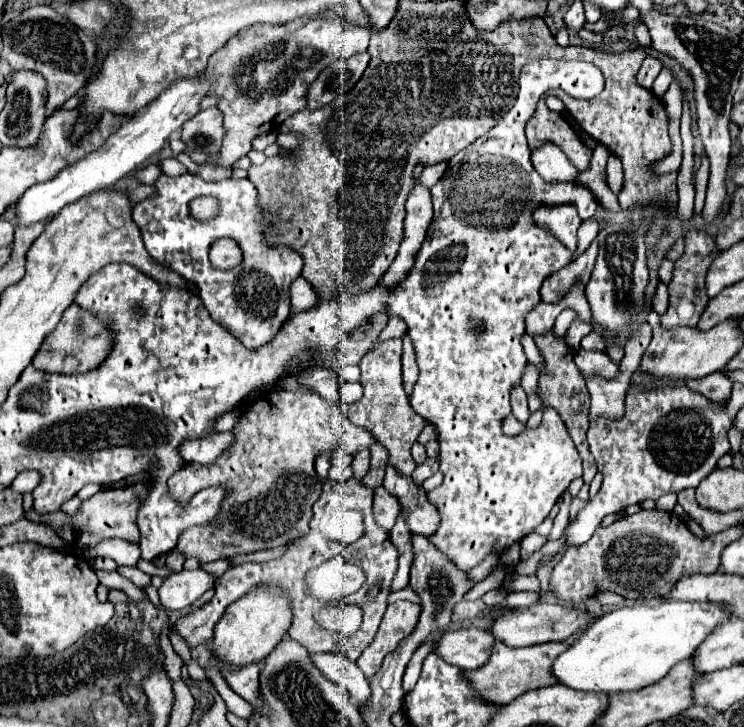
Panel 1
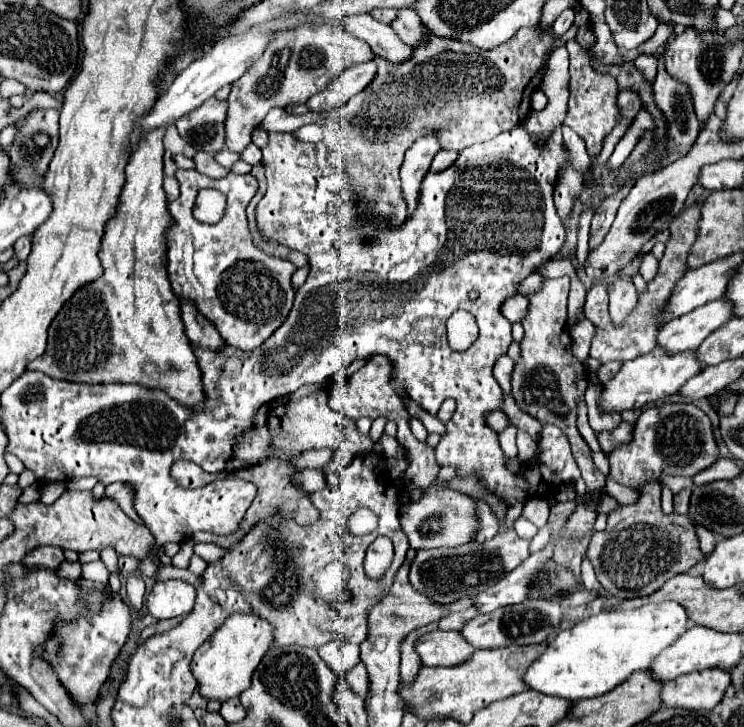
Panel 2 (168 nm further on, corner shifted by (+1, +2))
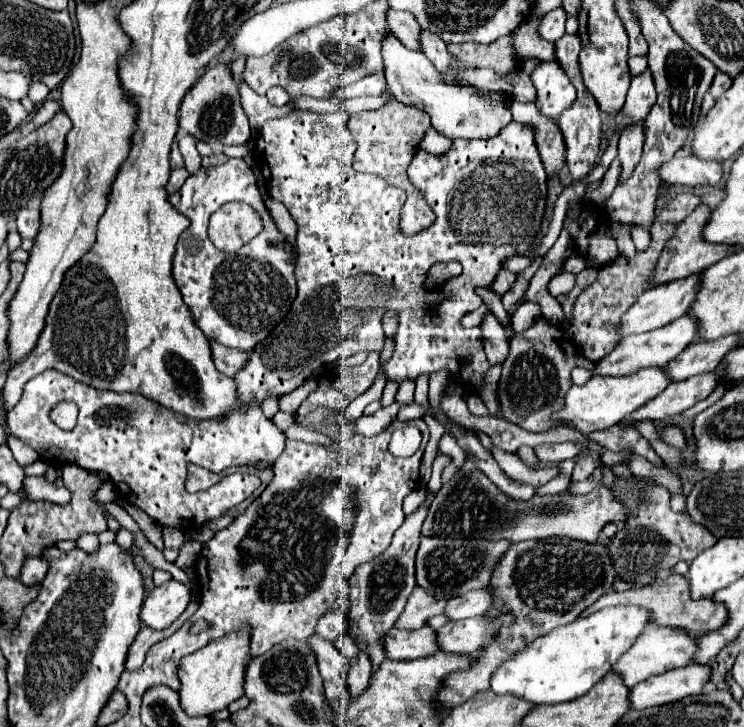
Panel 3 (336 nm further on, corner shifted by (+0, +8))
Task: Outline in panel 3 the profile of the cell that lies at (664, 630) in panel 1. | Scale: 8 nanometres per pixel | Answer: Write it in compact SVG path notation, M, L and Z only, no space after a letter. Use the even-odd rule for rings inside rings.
M610 606L572 624L558 626L534 640L524 652L504 662L490 680L496 694L514 694L534 704L558 704L584 696L632 648L638 636L654 626L652 612L642 606Z

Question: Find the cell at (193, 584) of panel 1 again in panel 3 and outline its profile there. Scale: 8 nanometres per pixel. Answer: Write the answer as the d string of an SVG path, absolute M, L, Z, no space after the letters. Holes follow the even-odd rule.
M170 580L162 586L156 586L148 594L140 618L144 620L146 626L162 630L170 626L186 610L188 602L190 602L188 586L178 580Z

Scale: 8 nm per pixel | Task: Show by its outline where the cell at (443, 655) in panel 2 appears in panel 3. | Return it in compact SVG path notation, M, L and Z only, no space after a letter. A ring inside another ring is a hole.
M430 626L418 630L392 628L384 638L384 648L390 660L416 660L440 652L436 632Z

